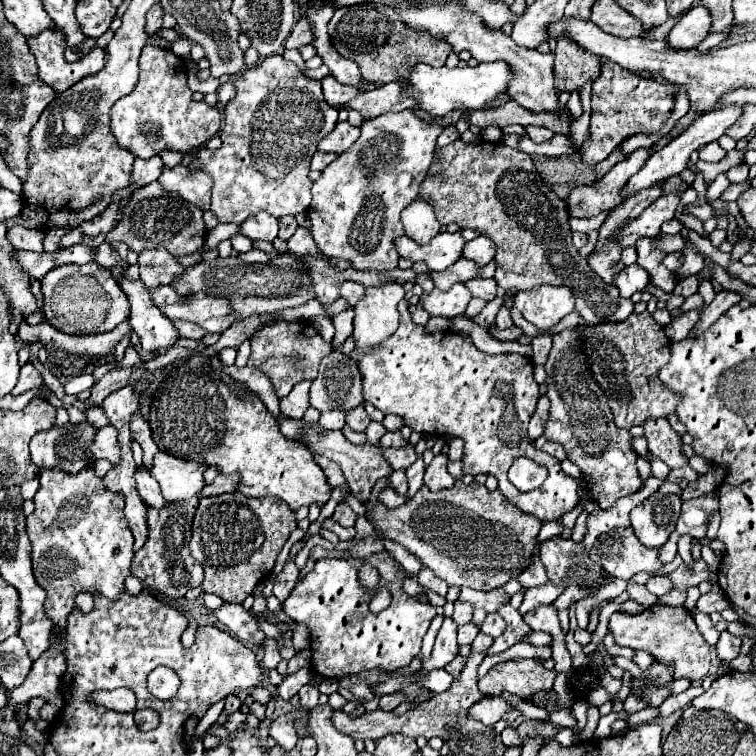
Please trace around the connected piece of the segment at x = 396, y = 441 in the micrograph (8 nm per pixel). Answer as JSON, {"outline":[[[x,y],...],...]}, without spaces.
{"outline":[[[394,430],[394,432],[386,432],[386,434],[380,438],[380,446],[382,446],[382,448],[388,448],[388,446],[400,448],[400,446],[406,446],[406,440],[402,440],[400,430]]]}

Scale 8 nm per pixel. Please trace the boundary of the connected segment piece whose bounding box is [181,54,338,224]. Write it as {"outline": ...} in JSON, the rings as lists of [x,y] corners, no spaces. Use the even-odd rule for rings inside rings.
{"outline":[[[278,54],[264,58],[254,68],[244,70],[244,74],[240,74],[234,84],[238,94],[224,110],[224,126],[220,128],[222,146],[218,150],[198,150],[197,155],[185,154],[181,165],[188,167],[192,160],[202,160],[204,172],[208,172],[214,180],[210,210],[224,224],[242,224],[248,216],[254,216],[262,210],[270,212],[276,218],[288,214],[304,214],[310,208],[312,200],[312,182],[308,180],[310,158],[316,152],[318,142],[336,126],[338,110],[326,104],[320,82],[306,78],[294,62],[288,62]]]}

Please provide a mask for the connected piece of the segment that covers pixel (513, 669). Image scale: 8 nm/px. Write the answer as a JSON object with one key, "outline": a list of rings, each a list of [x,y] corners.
{"outline":[[[508,660],[492,666],[484,678],[478,680],[478,688],[484,696],[500,696],[500,692],[516,694],[518,698],[532,698],[540,690],[552,688],[556,670],[548,672],[542,662],[536,660]]]}

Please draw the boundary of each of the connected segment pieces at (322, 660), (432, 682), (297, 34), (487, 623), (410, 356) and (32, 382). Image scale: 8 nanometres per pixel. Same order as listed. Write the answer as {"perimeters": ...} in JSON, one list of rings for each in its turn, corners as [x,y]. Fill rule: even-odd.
{"perimeters":[[[[388,552],[354,560],[320,558],[316,560],[314,570],[292,588],[290,596],[284,600],[284,612],[296,624],[304,624],[310,630],[312,670],[318,676],[338,680],[372,668],[384,668],[390,672],[408,666],[412,658],[418,656],[422,638],[436,616],[436,608],[432,604],[420,604],[408,596],[402,590],[402,576],[398,570],[400,564]],[[362,564],[378,568],[380,588],[388,588],[392,594],[392,604],[380,614],[372,614],[368,610],[374,590],[364,590],[358,584],[358,568]]],[[[434,670],[434,672],[430,672],[430,676],[420,678],[420,684],[422,686],[426,684],[426,688],[430,688],[432,692],[438,694],[438,692],[444,692],[446,688],[450,688],[452,680],[454,680],[454,676],[450,672],[446,672],[446,670]]],[[[300,18],[294,26],[294,30],[290,32],[290,36],[286,38],[286,48],[296,48],[300,50],[306,44],[314,42],[314,32],[312,32],[312,24],[308,18]]],[[[492,612],[492,614],[488,614],[486,616],[486,620],[484,620],[484,624],[480,626],[480,630],[484,632],[484,634],[488,634],[488,636],[492,636],[492,638],[498,638],[502,632],[504,632],[504,620],[502,620],[502,616],[498,616],[498,612]]],[[[402,300],[398,310],[398,332],[378,352],[366,356],[350,352],[364,374],[364,400],[372,402],[384,414],[398,414],[414,432],[454,434],[462,438],[464,474],[494,474],[500,482],[500,492],[522,512],[538,516],[542,522],[558,520],[570,512],[580,502],[578,480],[562,472],[554,456],[538,452],[526,434],[528,420],[540,396],[530,360],[520,354],[492,356],[480,352],[470,336],[460,332],[444,332],[444,336],[442,332],[426,334],[424,326],[412,322],[408,300]],[[520,456],[528,456],[548,468],[548,480],[540,488],[520,492],[508,482],[508,468]]],[[[28,362],[28,364],[24,364],[24,366],[20,368],[20,378],[18,378],[18,384],[16,384],[14,390],[12,390],[12,396],[24,394],[24,392],[28,392],[28,390],[34,390],[34,388],[38,388],[40,384],[42,384],[40,372]]]]}

